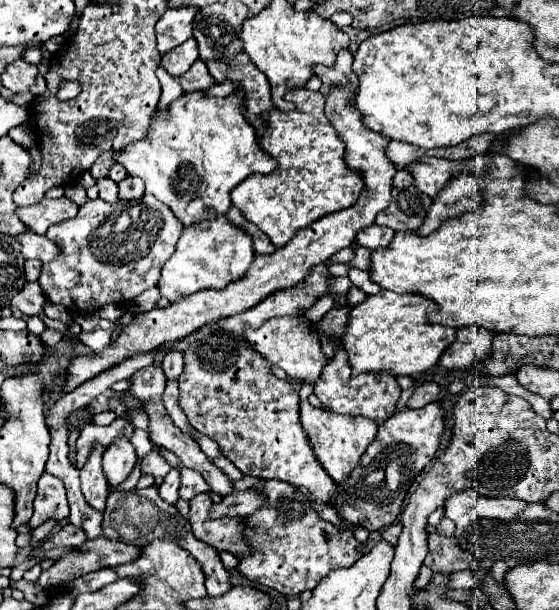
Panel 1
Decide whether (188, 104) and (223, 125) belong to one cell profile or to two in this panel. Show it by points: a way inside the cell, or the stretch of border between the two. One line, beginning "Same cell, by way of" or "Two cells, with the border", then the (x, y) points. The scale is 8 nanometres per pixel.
Same cell, by way of (207, 111)

